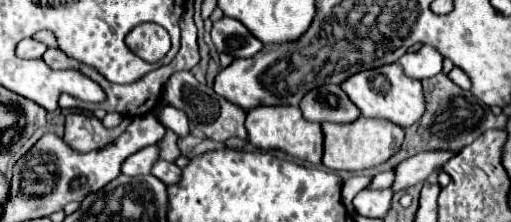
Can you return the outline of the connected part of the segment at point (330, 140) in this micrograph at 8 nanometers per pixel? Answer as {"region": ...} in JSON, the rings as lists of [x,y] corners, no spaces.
{"region":[[[360,117],[348,125],[322,123],[322,131],[324,131],[322,163],[336,171],[362,171],[362,169],[378,167],[384,161],[388,161],[394,153],[398,153],[404,141],[404,129],[386,119]]]}

